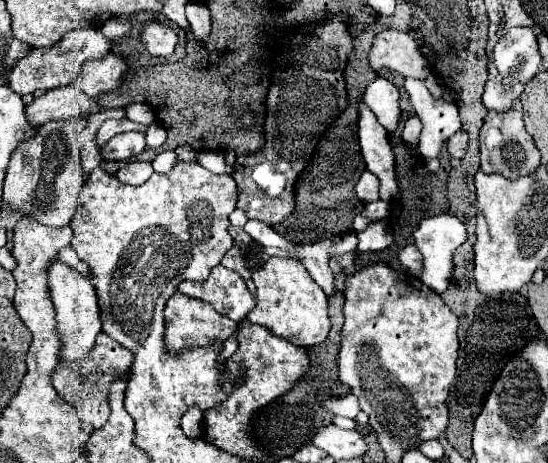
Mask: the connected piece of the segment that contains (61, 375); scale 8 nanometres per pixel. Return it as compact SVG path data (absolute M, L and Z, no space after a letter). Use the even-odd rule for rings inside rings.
M101 332L97 336L95 346L85 358L81 358L75 364L67 364L67 362L57 364L57 368L53 372L53 386L65 402L69 402L71 406L77 408L81 420L89 422L93 428L101 428L111 414L109 400L107 400L109 398L109 384L115 380L115 376L121 370L129 370L131 364L133 364L133 354L129 350L121 348L107 334Z

